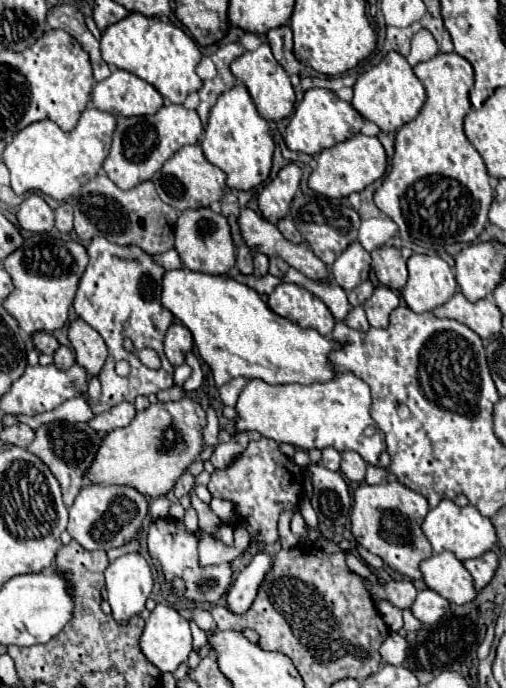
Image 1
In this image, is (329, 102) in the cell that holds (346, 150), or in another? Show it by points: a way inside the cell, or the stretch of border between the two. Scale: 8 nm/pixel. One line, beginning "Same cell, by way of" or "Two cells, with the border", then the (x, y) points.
Two cells, with the border (315, 157), (323, 149), (333, 147), (333, 145), (346, 141), (353, 137), (353, 135), (361, 132)

